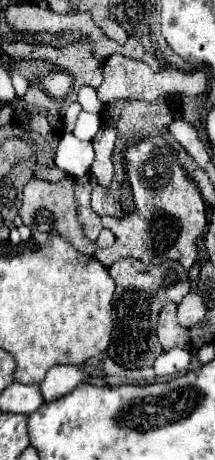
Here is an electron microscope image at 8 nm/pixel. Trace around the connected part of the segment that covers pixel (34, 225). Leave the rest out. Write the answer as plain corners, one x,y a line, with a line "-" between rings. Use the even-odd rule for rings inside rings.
32,177
26,187
24,187
24,197
22,197
22,207
20,207
20,217
24,221
26,227
30,227
32,231
32,239
38,243
38,245
44,245
54,233
58,235
64,235
70,243
74,243
74,247
84,253
84,255
92,255
98,247
94,241
90,241
78,219
76,219
76,197
74,197
74,185
76,185
76,179
74,177
64,177
62,181
58,183
50,183
50,181
42,181
42,179
36,179

